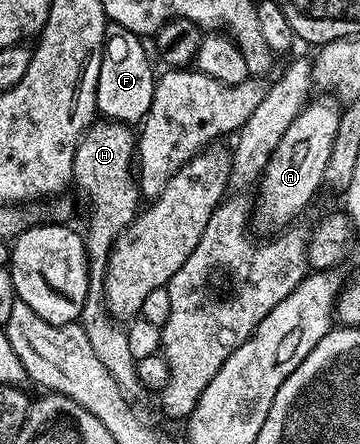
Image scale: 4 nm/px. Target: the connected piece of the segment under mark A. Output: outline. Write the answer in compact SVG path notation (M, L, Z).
M318 95L322 97L315 96L313 100L302 106L302 110L296 115L296 119L292 119L292 123L288 127L288 131L284 131L284 135L280 139L280 143L276 143L276 151L272 151L272 159L268 159L268 167L263 171L260 180L257 182L256 190L258 189L258 201L256 197L256 204L252 209L252 225L255 230L259 229L259 234L274 235L279 231L285 230L287 227L293 226L294 221L298 216L301 215L302 211L305 209L306 204L313 199L318 193L318 188L321 190L324 185L324 171L328 167L328 155L332 155L332 139L336 139L336 127L340 127L340 115L342 114L342 109L340 108L339 102L335 100L333 96L330 95Z

